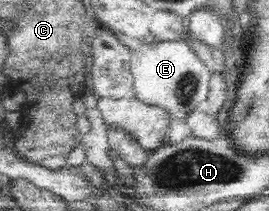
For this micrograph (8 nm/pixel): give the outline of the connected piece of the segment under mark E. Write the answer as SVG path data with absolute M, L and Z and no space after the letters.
M149 40L132 46L130 70L134 81L134 97L163 109L172 118L187 118L194 109L202 109L208 99L211 70L185 41L157 42Z

